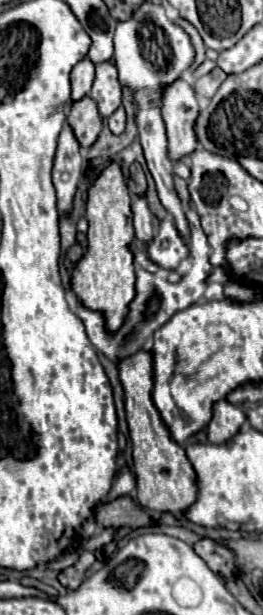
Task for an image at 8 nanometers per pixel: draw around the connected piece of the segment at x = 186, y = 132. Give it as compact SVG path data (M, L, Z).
M177 78L163 88L161 116L167 128L171 158L193 152L197 148L195 122L199 116L199 100L193 86L189 86L183 78Z

